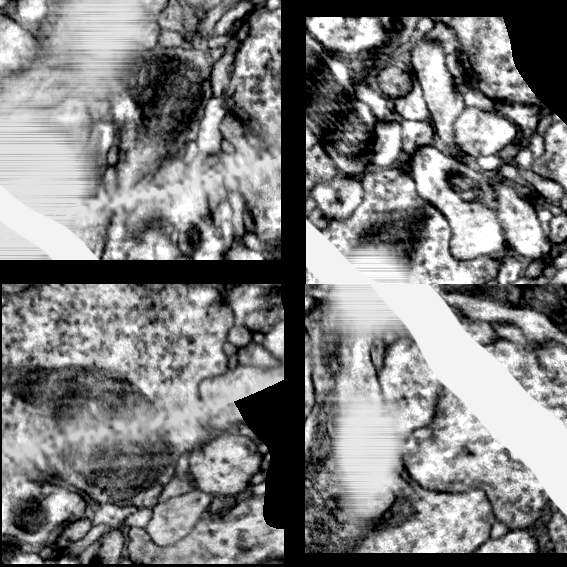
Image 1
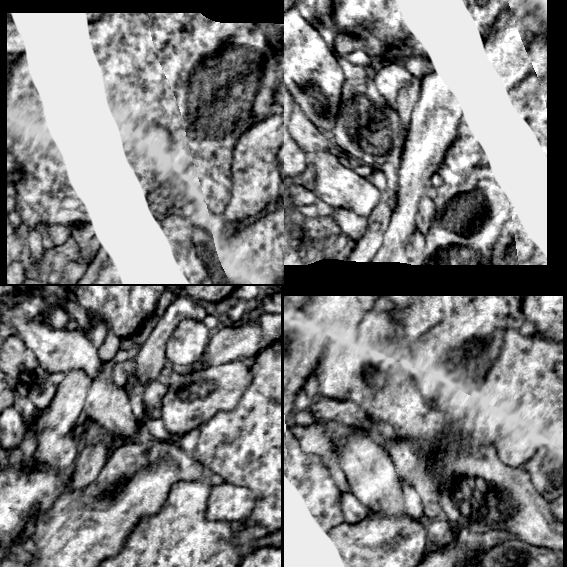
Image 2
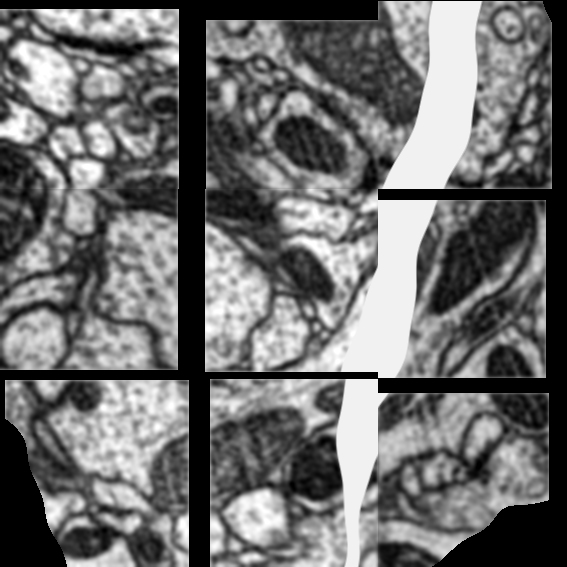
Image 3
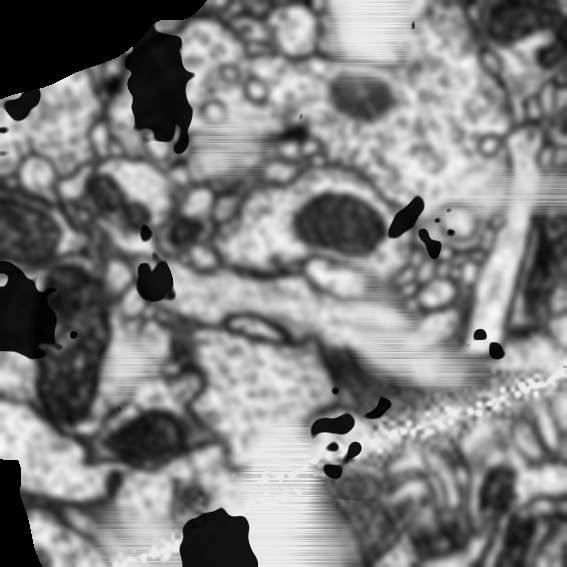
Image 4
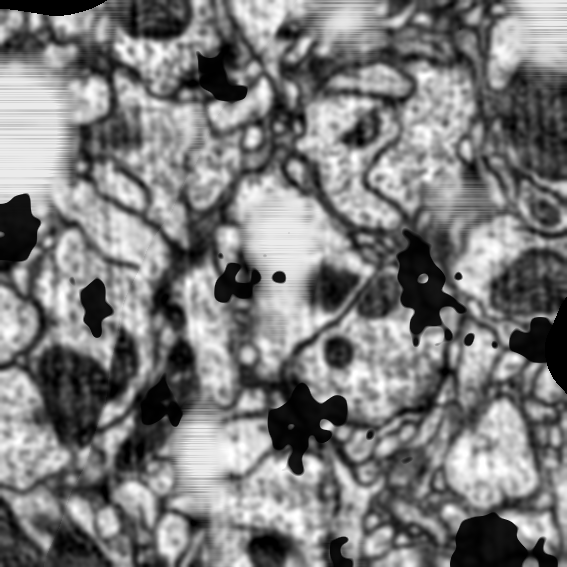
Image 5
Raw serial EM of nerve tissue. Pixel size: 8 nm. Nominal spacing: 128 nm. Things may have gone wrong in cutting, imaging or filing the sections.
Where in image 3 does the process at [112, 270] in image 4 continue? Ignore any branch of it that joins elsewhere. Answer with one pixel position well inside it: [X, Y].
[67, 142]

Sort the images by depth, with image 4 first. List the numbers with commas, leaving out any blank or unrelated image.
4, 3, 1, 2, 5

